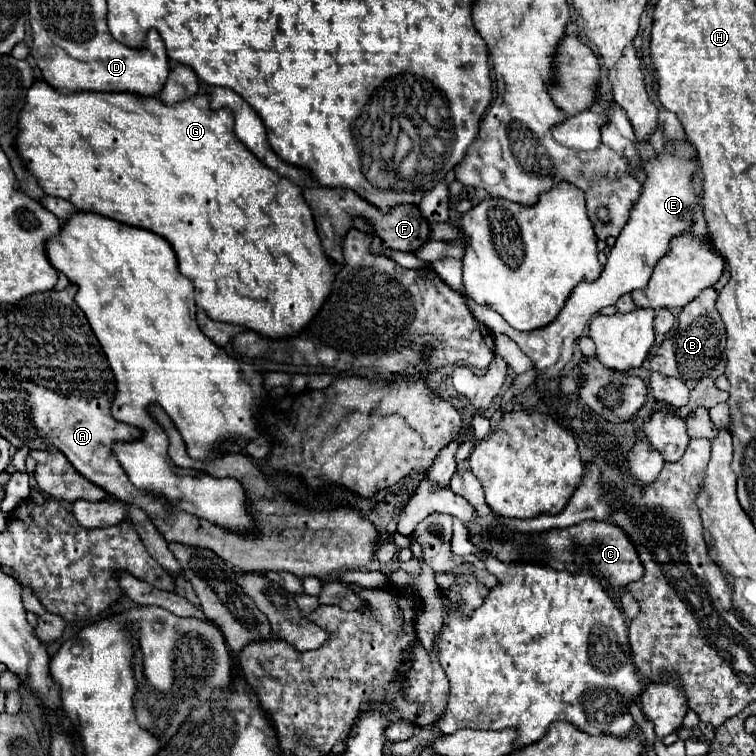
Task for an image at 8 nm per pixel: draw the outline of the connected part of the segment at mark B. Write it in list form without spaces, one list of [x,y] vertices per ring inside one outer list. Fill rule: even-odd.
[[[724,270],[722,278],[714,286],[706,288],[692,302],[688,302],[680,310],[678,324],[670,330],[668,338],[664,338],[664,342],[654,348],[654,354],[650,356],[650,368],[654,372],[682,378],[682,382],[688,386],[690,402],[678,408],[680,416],[684,418],[698,406],[712,408],[720,402],[726,402],[730,396],[728,392],[720,392],[716,388],[716,378],[724,374],[724,366],[726,366],[726,352],[724,352],[726,350],[726,328],[714,304],[716,304],[720,290],[726,286],[726,282],[728,282],[728,270]]]

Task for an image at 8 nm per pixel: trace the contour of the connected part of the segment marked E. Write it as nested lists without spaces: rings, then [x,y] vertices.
[[[674,140],[666,146],[660,156],[650,158],[640,164],[640,168],[646,174],[642,192],[640,192],[638,200],[634,202],[634,208],[630,210],[628,222],[622,228],[622,232],[616,240],[616,246],[608,254],[608,264],[602,270],[600,278],[594,282],[578,284],[574,288],[574,292],[570,294],[566,306],[562,308],[562,312],[558,314],[558,318],[552,324],[548,324],[540,330],[532,330],[532,332],[518,332],[510,324],[506,324],[506,320],[502,320],[502,316],[498,312],[494,312],[488,306],[480,306],[468,298],[468,308],[476,320],[486,324],[492,332],[502,332],[502,334],[510,336],[522,348],[522,352],[526,352],[534,360],[534,368],[542,372],[542,376],[538,378],[540,382],[544,382],[552,376],[558,376],[560,370],[568,364],[568,360],[574,354],[576,338],[580,338],[580,334],[588,326],[590,316],[600,312],[606,306],[616,304],[620,296],[644,288],[652,276],[656,262],[670,250],[672,238],[682,236],[692,226],[694,210],[698,206],[696,192],[692,188],[694,172],[698,168],[698,158],[696,158],[698,152],[688,140],[686,142]]]

